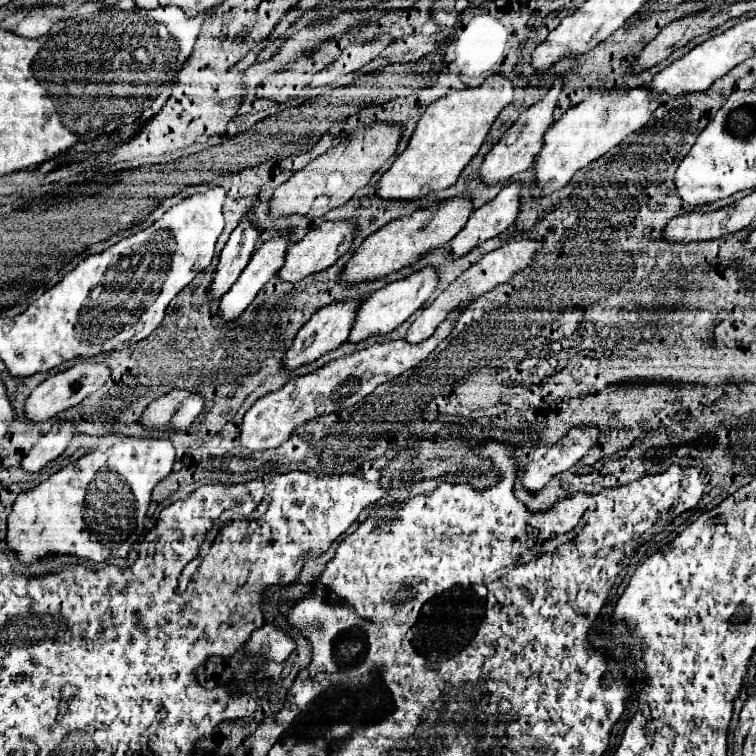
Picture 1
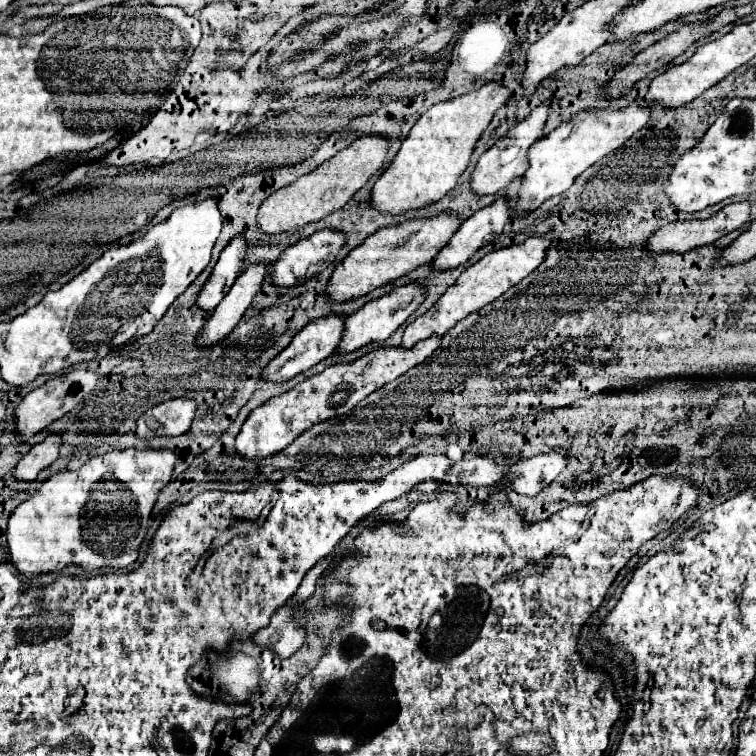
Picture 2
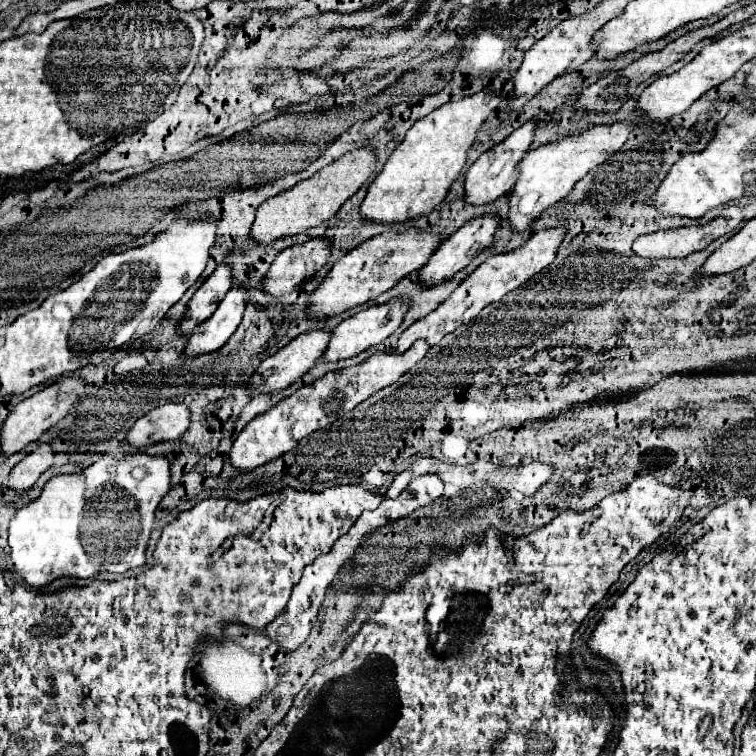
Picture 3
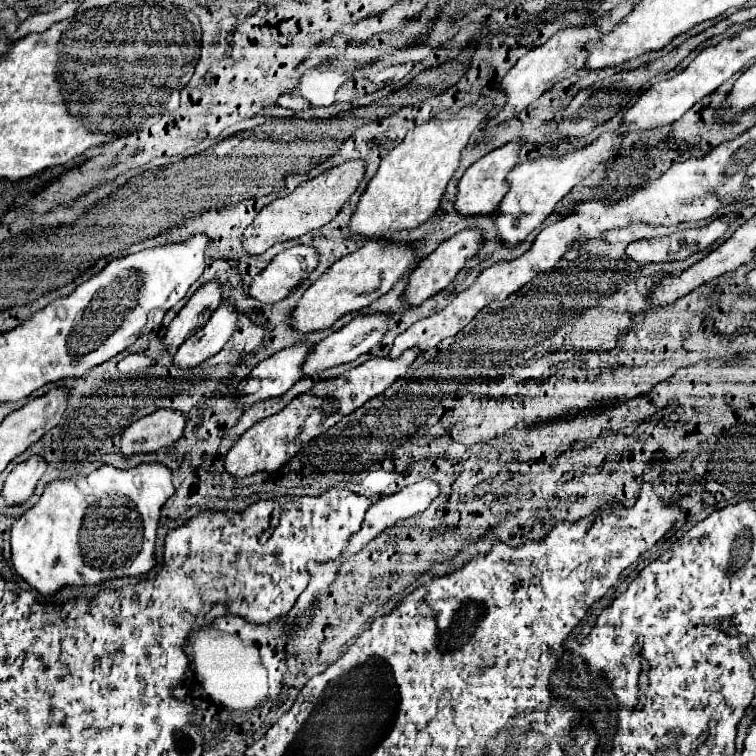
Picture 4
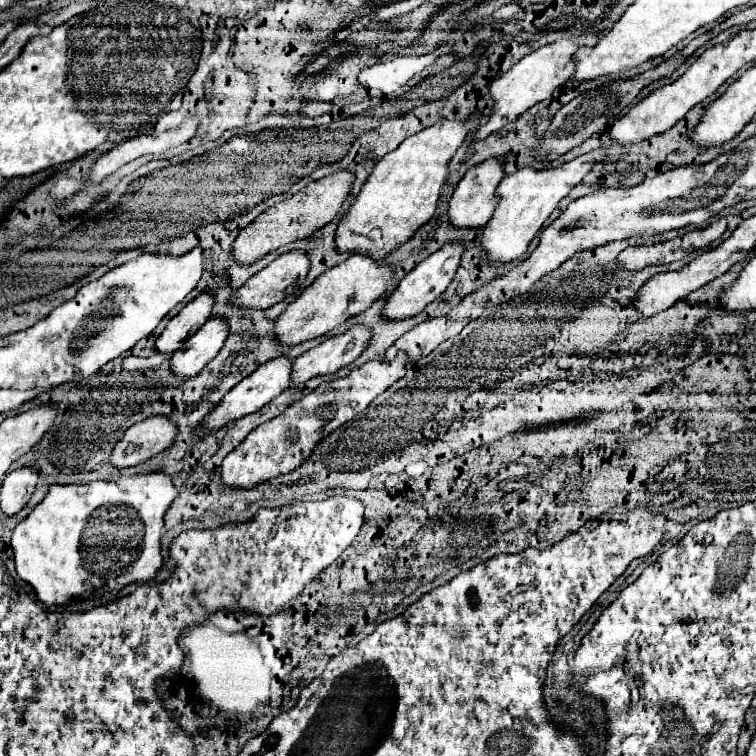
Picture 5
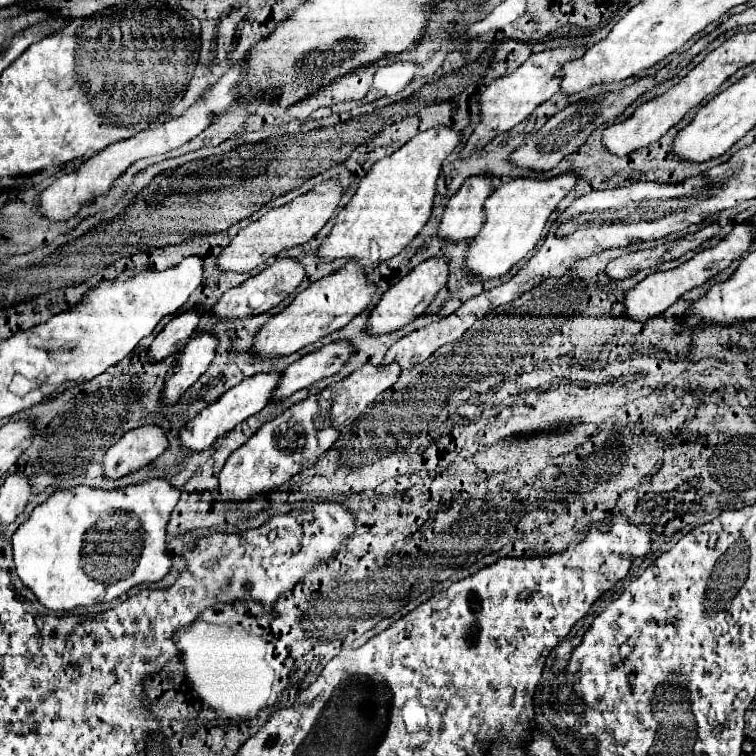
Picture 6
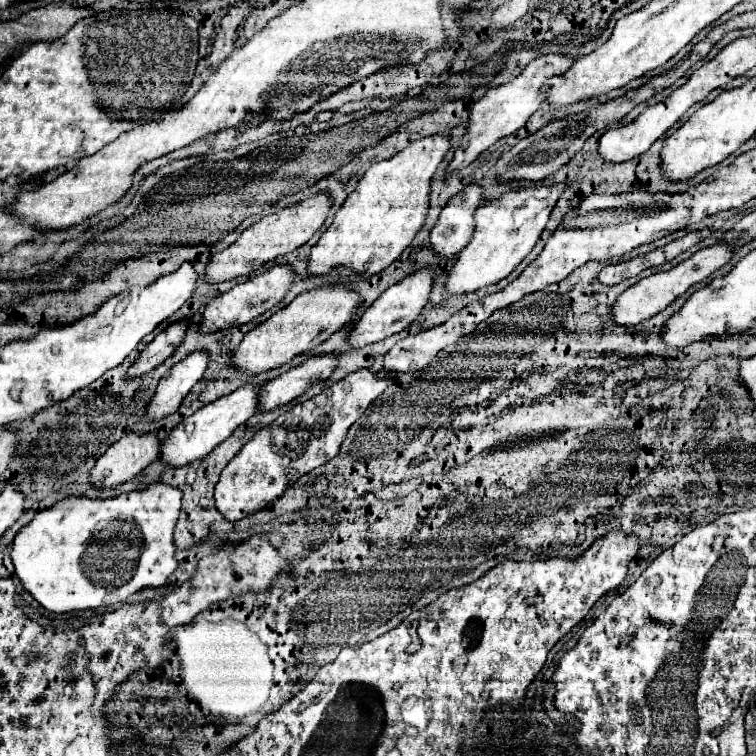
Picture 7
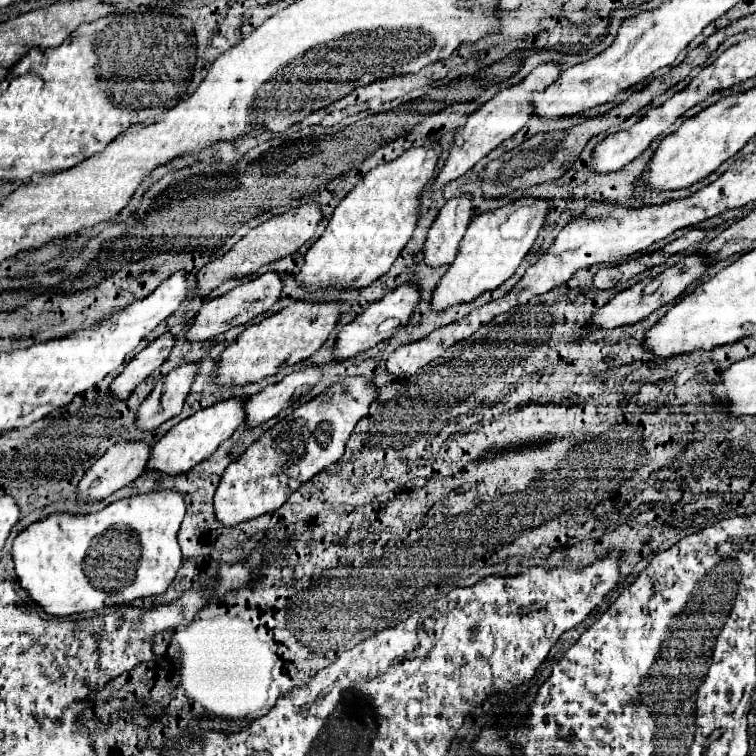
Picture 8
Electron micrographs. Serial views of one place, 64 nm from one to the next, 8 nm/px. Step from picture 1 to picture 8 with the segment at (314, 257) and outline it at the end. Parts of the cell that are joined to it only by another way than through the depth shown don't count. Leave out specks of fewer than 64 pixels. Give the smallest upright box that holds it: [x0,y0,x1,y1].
[186,272,282,342]

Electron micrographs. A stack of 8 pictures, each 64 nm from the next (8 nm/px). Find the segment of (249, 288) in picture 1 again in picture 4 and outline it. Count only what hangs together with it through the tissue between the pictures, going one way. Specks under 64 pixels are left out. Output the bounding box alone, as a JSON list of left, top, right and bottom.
[172,302,236,368]

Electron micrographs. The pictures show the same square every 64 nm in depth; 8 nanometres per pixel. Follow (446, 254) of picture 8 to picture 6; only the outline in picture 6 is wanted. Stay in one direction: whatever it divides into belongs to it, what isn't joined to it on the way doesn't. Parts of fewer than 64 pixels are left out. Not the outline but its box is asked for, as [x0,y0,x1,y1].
[436,176,492,244]

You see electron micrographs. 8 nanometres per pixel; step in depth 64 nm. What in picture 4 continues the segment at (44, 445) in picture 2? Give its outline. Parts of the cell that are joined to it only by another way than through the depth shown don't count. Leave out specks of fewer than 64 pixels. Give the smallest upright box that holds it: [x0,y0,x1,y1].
[2,456,48,506]

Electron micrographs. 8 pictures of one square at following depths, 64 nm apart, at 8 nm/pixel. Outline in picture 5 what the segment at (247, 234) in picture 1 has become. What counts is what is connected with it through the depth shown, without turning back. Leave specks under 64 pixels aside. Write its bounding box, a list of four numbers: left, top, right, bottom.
[156,292,214,354]

